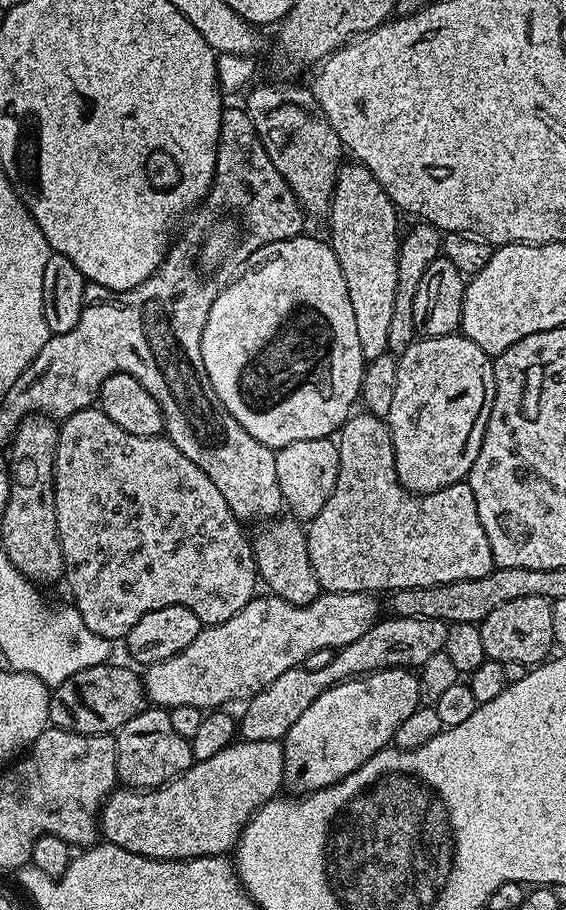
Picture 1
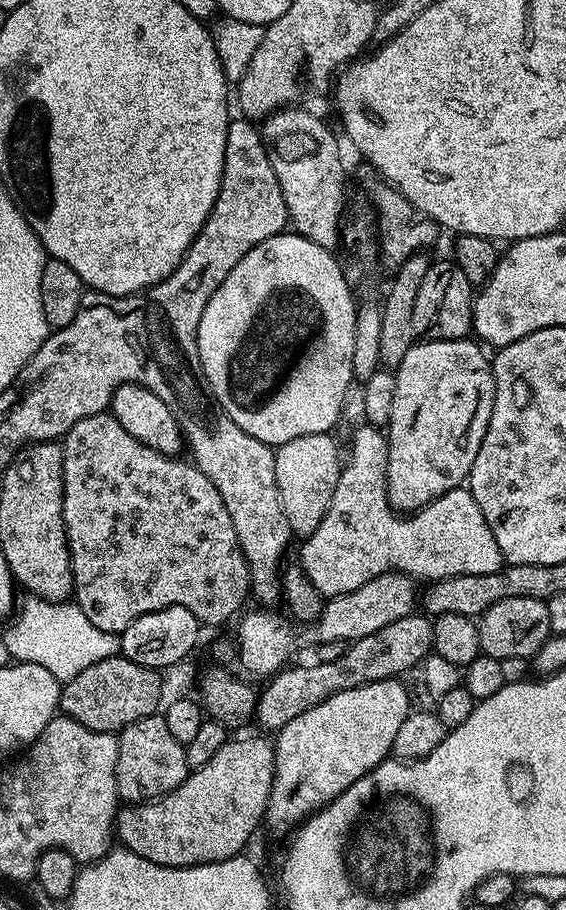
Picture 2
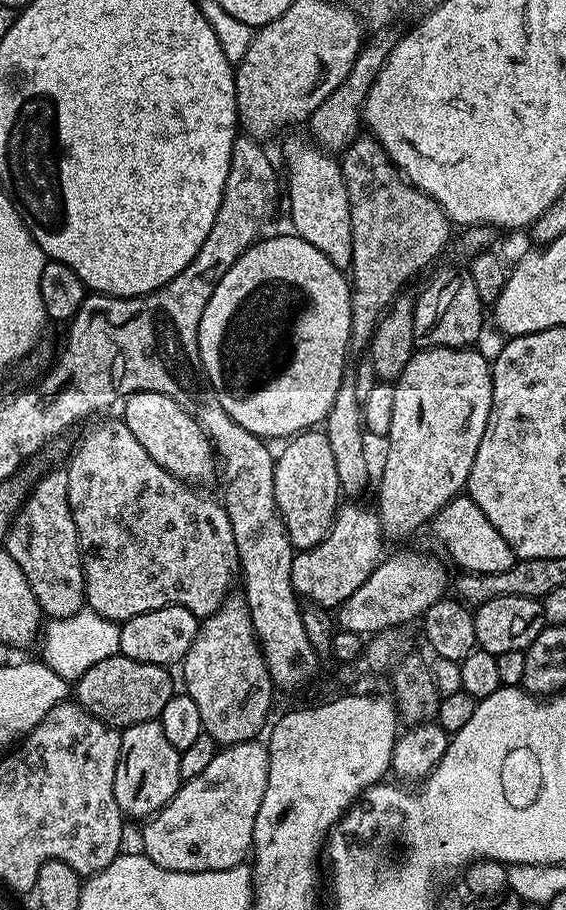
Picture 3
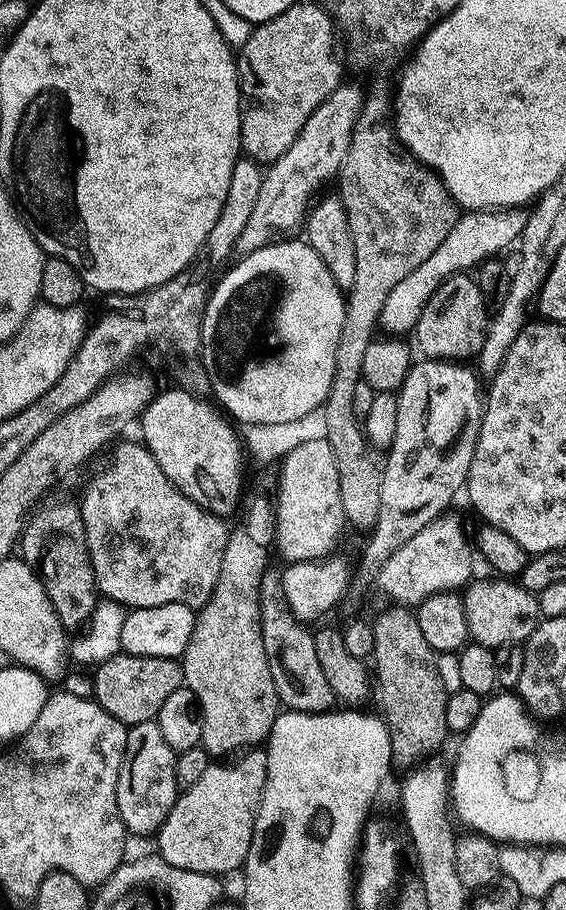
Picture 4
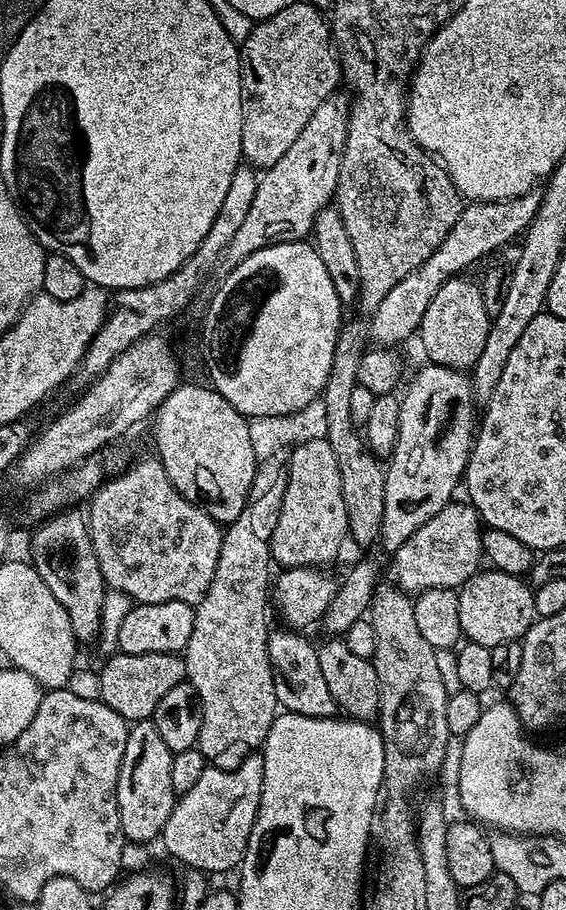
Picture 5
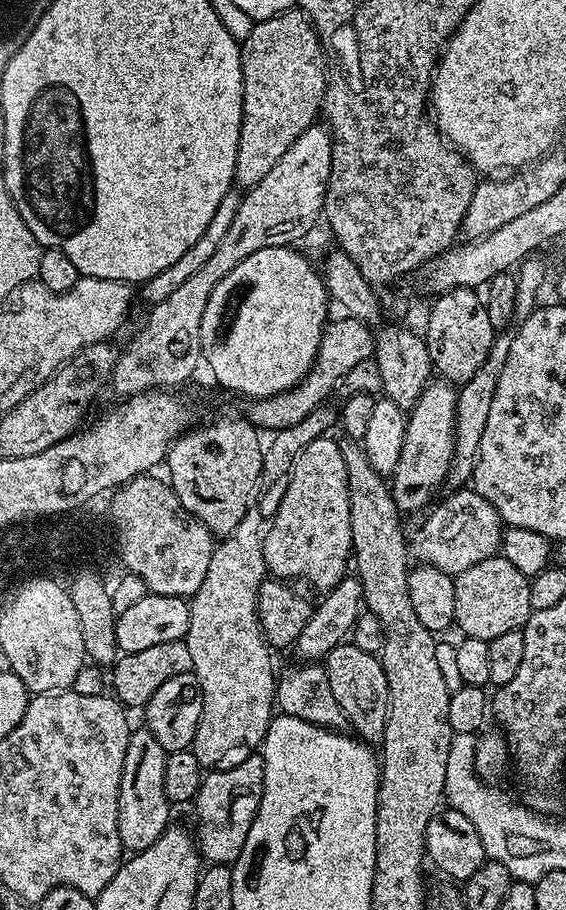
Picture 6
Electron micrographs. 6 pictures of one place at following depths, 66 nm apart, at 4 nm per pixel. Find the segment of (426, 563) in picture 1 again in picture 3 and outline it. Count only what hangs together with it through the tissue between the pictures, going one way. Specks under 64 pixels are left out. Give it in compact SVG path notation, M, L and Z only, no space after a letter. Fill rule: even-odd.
M461 494L452 499L441 512L430 521L430 529L436 535L438 543L444 547L444 552L465 573L481 572L482 574L498 574L502 570L510 570L516 564L514 550L494 530L494 525L482 510L478 510L476 503L467 494ZM341 503L336 509L336 517L332 519L332 530L326 534L326 538L322 538L322 542L313 548L297 551L292 557L290 578L297 597L320 608L339 609L385 559L384 543L386 537L380 517L373 509L371 512L360 504Z

